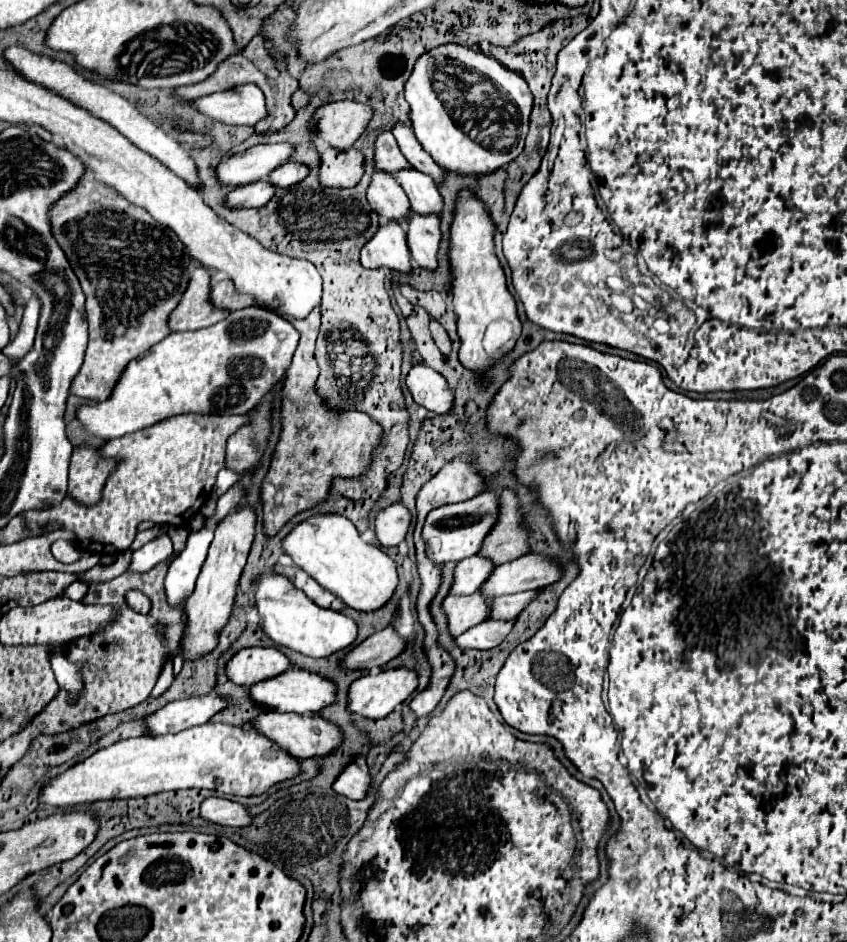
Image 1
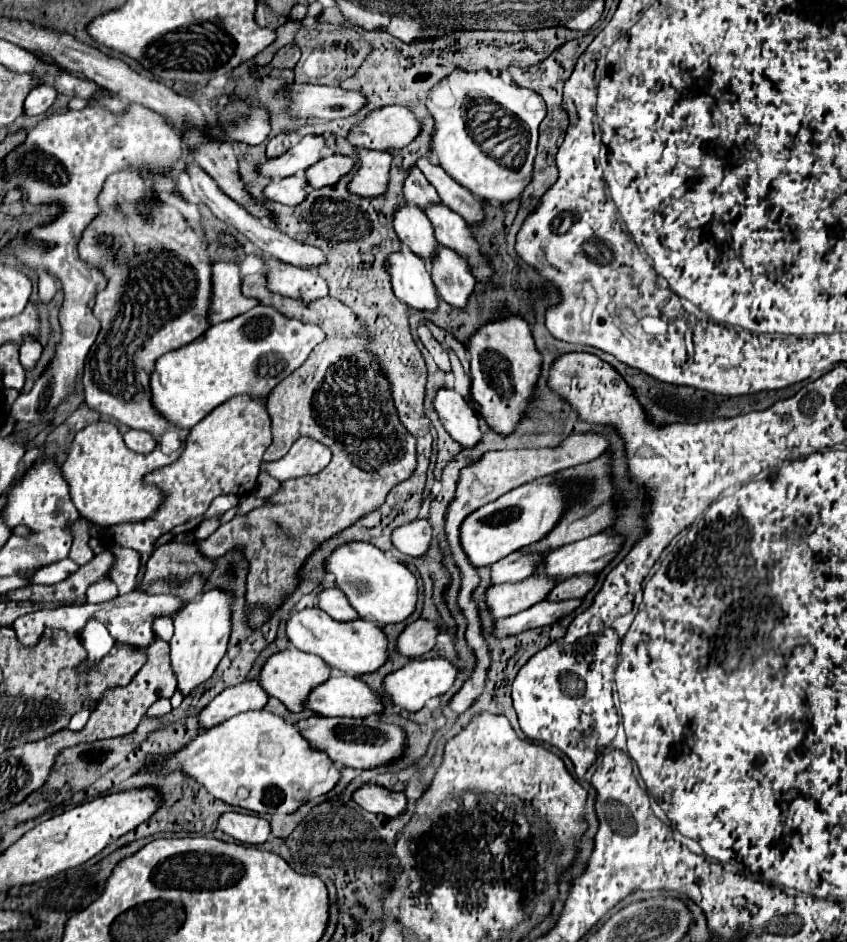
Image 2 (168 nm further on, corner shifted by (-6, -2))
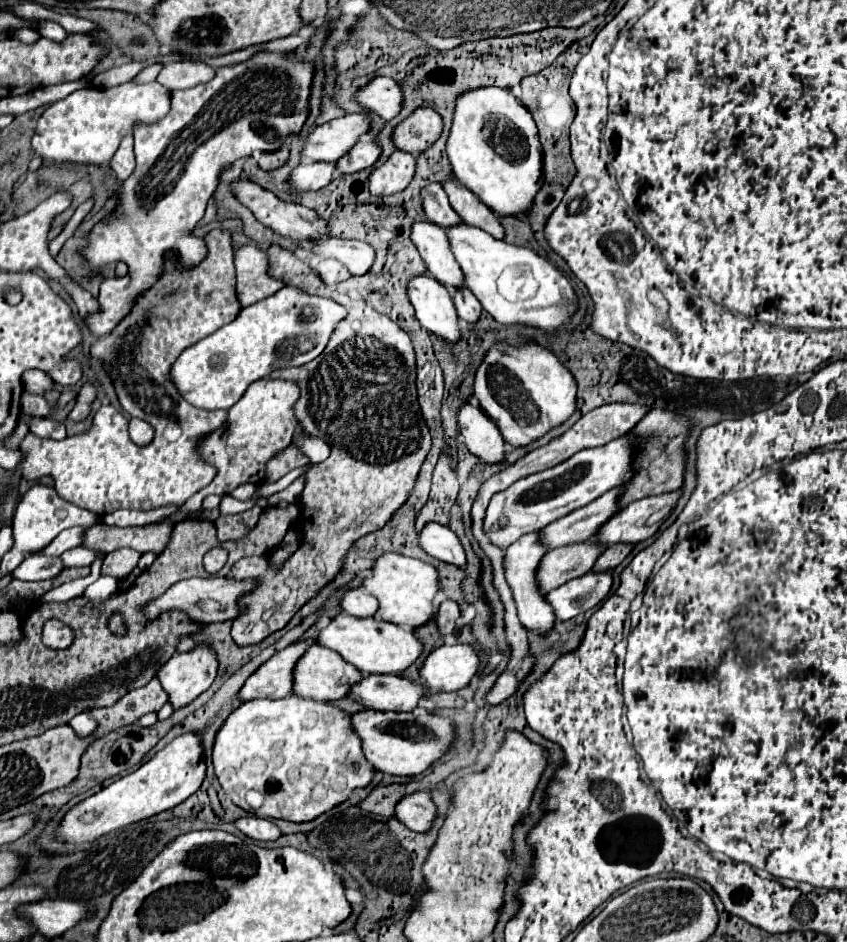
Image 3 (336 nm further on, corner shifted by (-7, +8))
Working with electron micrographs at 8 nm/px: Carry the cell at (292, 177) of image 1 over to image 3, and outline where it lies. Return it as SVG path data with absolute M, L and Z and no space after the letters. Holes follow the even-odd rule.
M371 140L371 142L359 142L359 146L355 146L355 150L351 150L351 154L343 156L337 166L339 166L339 174L349 174L349 172L361 172L369 166L373 166L381 156L381 146Z

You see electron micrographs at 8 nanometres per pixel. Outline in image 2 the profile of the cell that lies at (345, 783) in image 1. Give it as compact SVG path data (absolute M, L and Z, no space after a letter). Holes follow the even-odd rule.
M364 784L352 794L354 802L368 812L398 816L406 806L406 796L402 792L392 792L380 784Z

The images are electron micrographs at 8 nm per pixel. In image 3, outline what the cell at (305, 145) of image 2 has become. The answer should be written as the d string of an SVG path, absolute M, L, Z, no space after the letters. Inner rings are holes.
M367 112L347 114L343 118L321 124L309 134L303 150L303 160L335 162L345 156L359 142L359 138L371 130L371 126L373 120Z

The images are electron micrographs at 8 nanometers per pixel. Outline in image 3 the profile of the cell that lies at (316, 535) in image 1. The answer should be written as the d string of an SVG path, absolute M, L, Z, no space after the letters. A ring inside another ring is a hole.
M387 552L375 562L373 576L365 578L363 586L371 596L379 600L377 616L387 622L393 622L397 626L419 628L437 616L437 606L433 606L433 598L439 592L439 574L437 568L431 564Z

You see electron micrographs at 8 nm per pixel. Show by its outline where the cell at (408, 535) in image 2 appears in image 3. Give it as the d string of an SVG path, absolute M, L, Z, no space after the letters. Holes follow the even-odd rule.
M429 522L421 536L421 548L431 554L437 560L443 560L447 564L453 564L457 568L465 568L467 560L465 560L465 550L459 542L459 538L455 536L453 530L449 530L447 526L439 526L435 522Z

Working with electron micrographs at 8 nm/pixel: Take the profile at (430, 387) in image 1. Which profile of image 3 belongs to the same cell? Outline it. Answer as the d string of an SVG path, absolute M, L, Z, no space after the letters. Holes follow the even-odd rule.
M469 402L459 408L459 432L469 452L481 462L499 464L505 460L505 440L499 428L485 416L483 410L471 406Z

